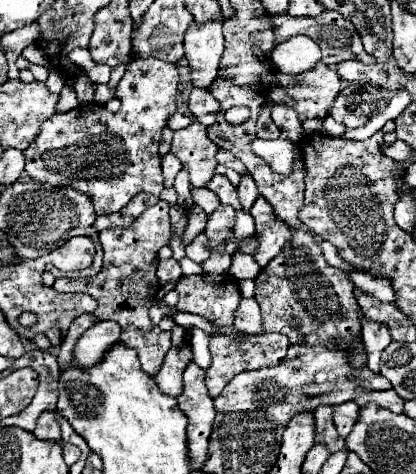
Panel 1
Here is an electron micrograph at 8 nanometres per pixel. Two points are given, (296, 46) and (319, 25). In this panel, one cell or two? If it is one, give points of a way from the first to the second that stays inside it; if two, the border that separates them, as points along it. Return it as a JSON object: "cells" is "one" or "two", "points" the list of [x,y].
{"cells":"two","points":[[277,43],[284,43],[286,40],[289,40],[292,36],[309,36],[320,47],[321,61]]}

